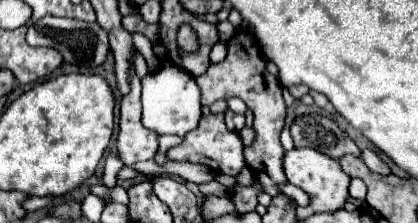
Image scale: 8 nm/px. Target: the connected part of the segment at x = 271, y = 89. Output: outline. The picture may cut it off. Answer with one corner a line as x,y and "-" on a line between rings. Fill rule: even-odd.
238,29
232,41
228,41
226,59
220,63
212,63
204,75
196,77
196,83
200,87
200,103
204,107
210,107
218,99
228,99
232,95
238,95
254,111
256,141
252,147
244,149
244,157
246,157
248,167
254,171
256,179
260,179
264,191
272,197
280,195
280,185
288,183
284,175
284,167
282,167
284,147
280,143
280,131
284,127
286,105
282,99
282,87
278,79
266,71
266,61
262,59
262,51
258,49
258,41
254,33
248,29

